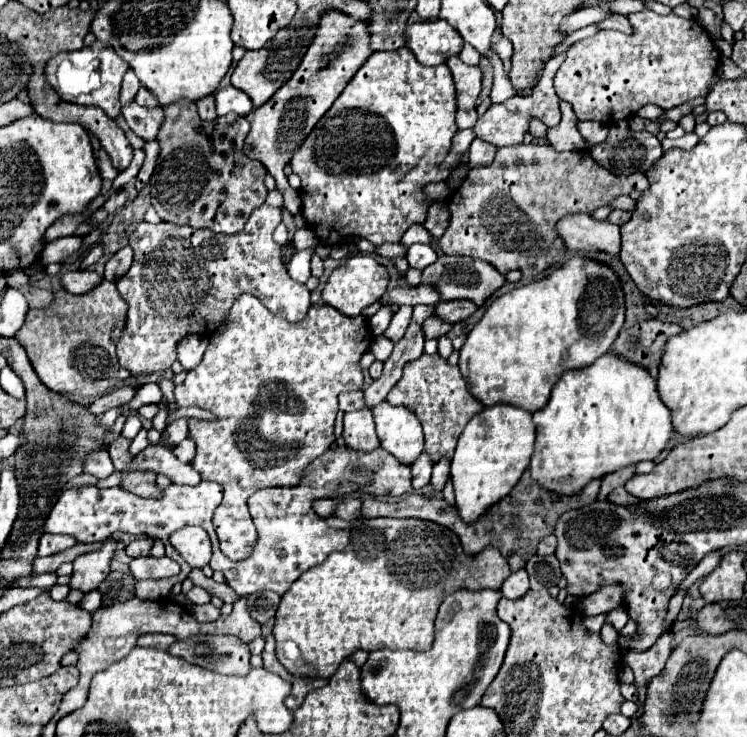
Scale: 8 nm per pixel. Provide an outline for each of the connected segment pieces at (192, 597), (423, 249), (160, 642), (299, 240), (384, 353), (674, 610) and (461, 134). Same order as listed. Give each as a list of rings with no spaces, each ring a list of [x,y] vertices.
[[[193,586],[193,588],[185,594],[185,598],[187,598],[191,604],[207,604],[207,602],[211,602],[211,594],[209,594],[207,590],[199,588],[199,586]]]
[[[413,244],[409,246],[409,252],[407,252],[407,262],[411,268],[427,268],[429,264],[433,264],[437,260],[437,252],[427,246],[427,244]]]
[[[145,634],[145,636],[139,636],[137,646],[143,646],[143,648],[157,648],[157,650],[167,650],[173,642],[175,642],[175,638],[169,636],[169,634]]]
[[[301,228],[301,230],[297,230],[297,232],[295,232],[295,238],[293,238],[293,246],[295,246],[297,250],[307,250],[307,248],[315,250],[317,240],[315,240],[313,230],[311,230],[311,228]]]
[[[377,336],[375,342],[373,342],[373,346],[371,346],[371,352],[381,362],[387,362],[387,358],[391,356],[391,350],[393,350],[393,344],[389,340],[385,340],[383,336]]]
[[[679,590],[679,592],[671,598],[671,602],[669,602],[669,612],[667,612],[667,626],[671,626],[671,624],[675,622],[679,610],[681,610],[681,604],[683,604],[685,594],[687,594],[687,590]]]
[[[459,130],[459,132],[455,134],[455,138],[453,138],[453,150],[451,150],[449,158],[447,158],[447,164],[445,164],[445,168],[451,168],[451,166],[455,166],[455,162],[457,162],[457,156],[459,156],[459,154],[465,154],[465,152],[469,150],[469,146],[471,146],[473,138],[475,138],[473,130]]]

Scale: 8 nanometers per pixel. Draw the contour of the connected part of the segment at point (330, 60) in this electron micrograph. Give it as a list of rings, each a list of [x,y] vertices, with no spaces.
[[[327,12],[325,16],[321,16],[317,36],[309,46],[301,66],[291,76],[291,80],[285,82],[281,90],[271,96],[271,100],[267,100],[259,108],[253,108],[247,116],[251,130],[245,138],[243,152],[247,158],[259,160],[267,168],[267,172],[275,178],[277,190],[285,196],[285,208],[291,214],[301,212],[301,200],[299,194],[287,184],[285,166],[293,158],[293,152],[301,148],[305,136],[313,130],[313,126],[321,120],[321,116],[331,108],[331,104],[343,92],[347,80],[351,80],[353,74],[371,56],[371,52],[373,50],[369,48],[369,34],[365,22],[353,20],[351,16],[345,16],[341,12]]]

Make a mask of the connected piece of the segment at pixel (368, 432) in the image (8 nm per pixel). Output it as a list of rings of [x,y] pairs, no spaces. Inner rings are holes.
[[[367,408],[347,412],[345,414],[345,428],[343,428],[345,444],[353,450],[373,450],[379,448],[377,432],[373,414]]]

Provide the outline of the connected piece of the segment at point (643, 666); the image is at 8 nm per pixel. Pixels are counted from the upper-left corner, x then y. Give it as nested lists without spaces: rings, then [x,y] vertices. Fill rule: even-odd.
[[[665,632],[651,650],[647,652],[633,652],[629,650],[625,654],[625,662],[631,666],[633,674],[635,674],[635,686],[637,686],[637,704],[645,702],[645,688],[651,682],[651,678],[655,678],[663,668],[665,662],[673,650],[673,640],[675,634],[673,632]]]

